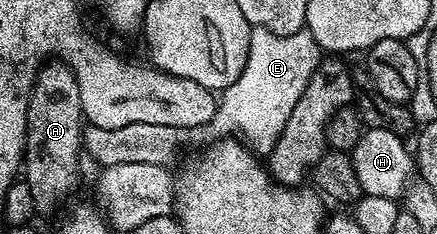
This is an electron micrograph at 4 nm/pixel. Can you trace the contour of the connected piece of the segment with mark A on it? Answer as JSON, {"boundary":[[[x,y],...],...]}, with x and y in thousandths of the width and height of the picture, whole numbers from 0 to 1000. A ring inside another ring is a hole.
{"boundary":[[[124,248],[98,269],[78,338],[78,380],[64,419],[59,474],[59,641],[55,654],[55,782],[73,812],[80,893],[89,910],[114,906],[133,855],[160,838],[178,786],[178,658],[190,645],[188,372],[174,350],[169,303],[144,256]]]}

